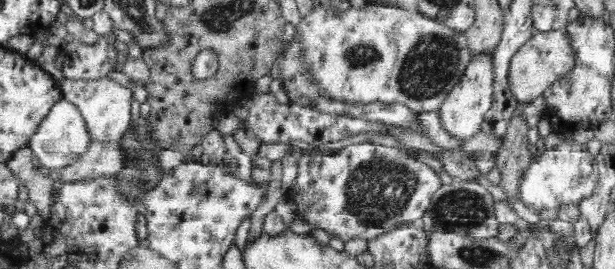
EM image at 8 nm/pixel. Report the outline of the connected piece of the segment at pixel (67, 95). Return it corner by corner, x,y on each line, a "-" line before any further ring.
104,78
93,81
66,81
61,83
64,99
78,106
86,120
92,140
111,142
123,139
132,125
131,105
134,94
129,87
123,87
113,79

